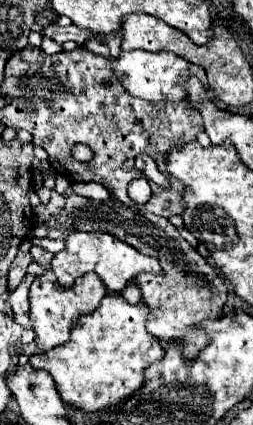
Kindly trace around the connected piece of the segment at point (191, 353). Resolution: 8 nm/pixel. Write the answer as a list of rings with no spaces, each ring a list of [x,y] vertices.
[[[66,195],[66,205],[58,215],[44,221],[50,239],[64,239],[70,231],[104,231],[144,255],[156,257],[164,269],[162,275],[140,273],[136,283],[142,291],[142,299],[152,305],[156,319],[148,321],[148,331],[160,341],[184,341],[184,357],[194,359],[196,353],[208,345],[208,337],[198,325],[206,319],[222,317],[222,307],[226,303],[224,279],[204,261],[204,257],[192,249],[192,245],[180,235],[180,231],[164,217],[156,217],[148,211],[128,207],[116,199],[94,201],[82,195]]]

